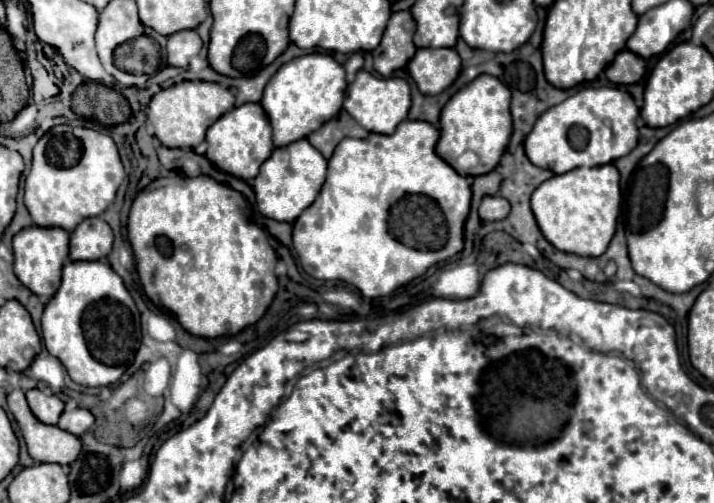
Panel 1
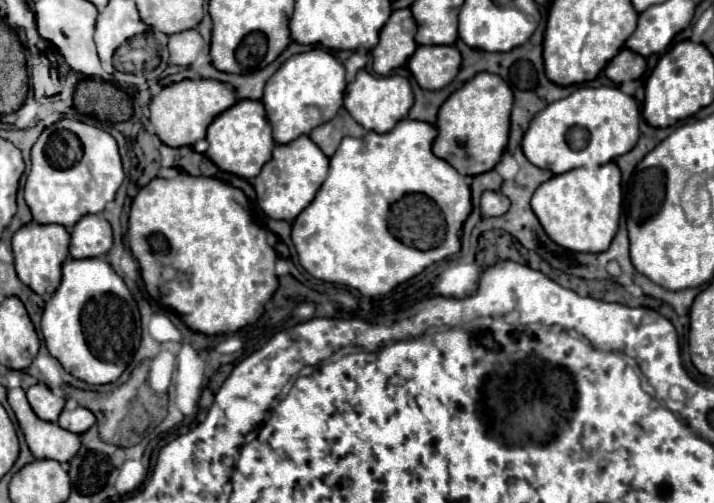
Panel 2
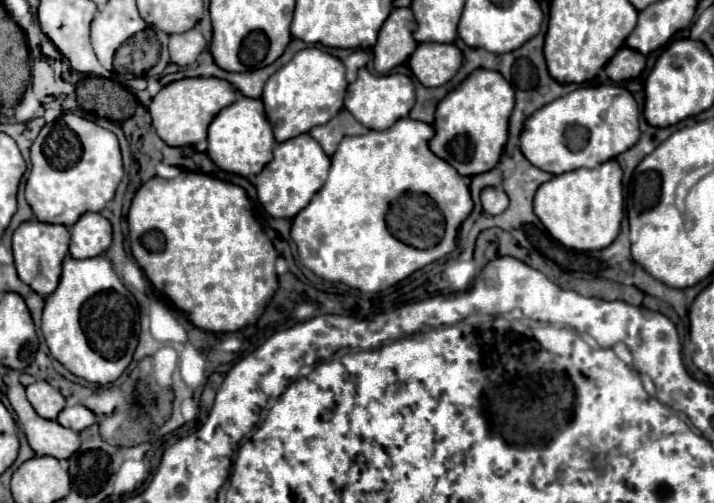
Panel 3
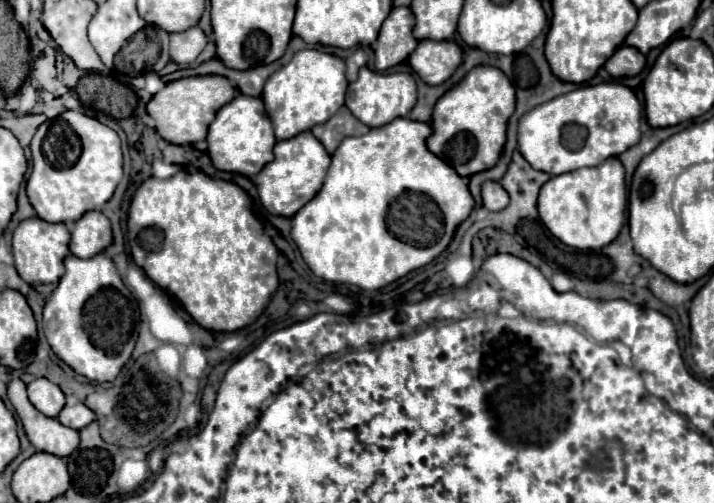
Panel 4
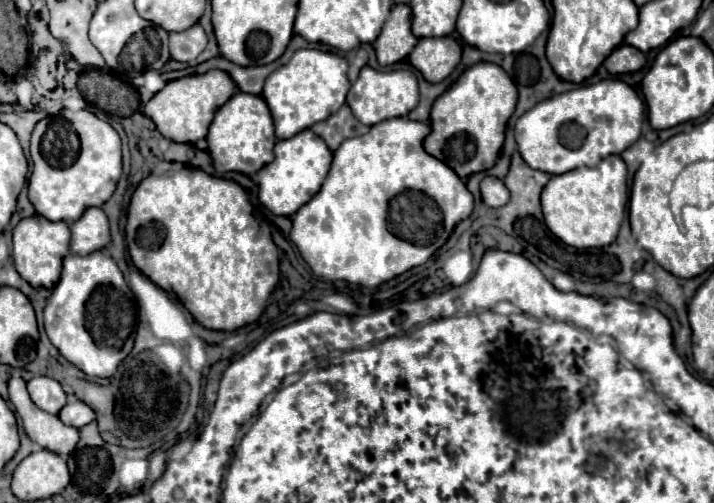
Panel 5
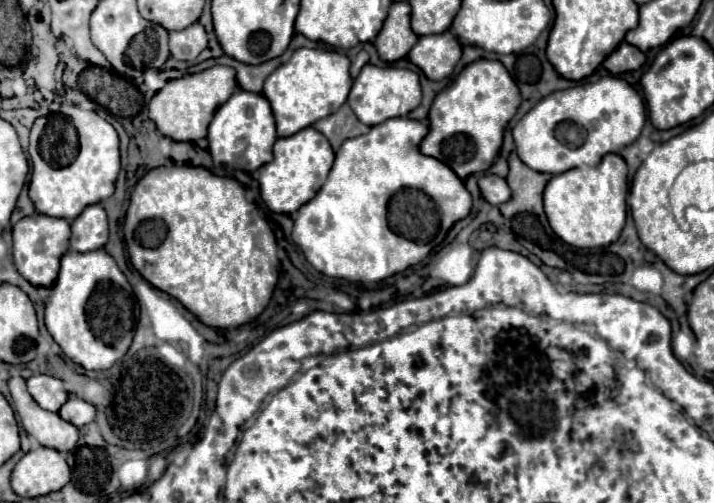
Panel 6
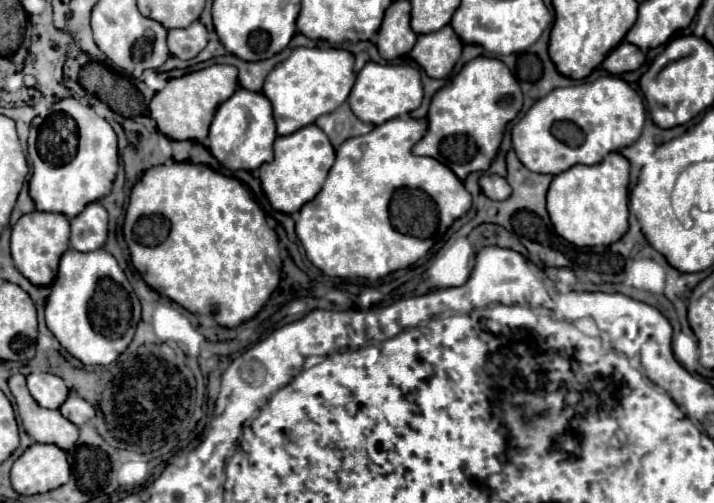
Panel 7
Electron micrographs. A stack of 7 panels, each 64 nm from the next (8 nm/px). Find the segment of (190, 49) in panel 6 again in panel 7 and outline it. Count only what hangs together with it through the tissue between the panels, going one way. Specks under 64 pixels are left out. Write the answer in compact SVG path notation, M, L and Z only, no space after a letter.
M200 20L192 22L188 28L168 30L168 48L172 56L190 60L208 44L208 32Z

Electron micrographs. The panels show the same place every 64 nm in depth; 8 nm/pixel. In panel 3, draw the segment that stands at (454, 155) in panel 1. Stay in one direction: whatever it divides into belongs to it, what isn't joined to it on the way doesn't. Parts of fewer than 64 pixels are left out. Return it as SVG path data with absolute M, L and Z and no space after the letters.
M478 68L458 88L448 92L438 108L434 120L434 138L430 150L452 164L462 176L476 176L492 170L502 154L508 138L508 118L514 108L514 88L496 72Z

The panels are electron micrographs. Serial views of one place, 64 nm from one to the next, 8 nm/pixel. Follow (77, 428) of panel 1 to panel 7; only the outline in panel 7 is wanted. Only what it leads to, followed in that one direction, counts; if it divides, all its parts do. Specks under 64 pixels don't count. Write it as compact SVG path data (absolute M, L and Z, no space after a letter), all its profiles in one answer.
M70 394L66 398L66 402L60 406L60 412L64 418L74 422L76 426L82 426L88 418L94 416L94 408L84 398L80 398L76 394Z

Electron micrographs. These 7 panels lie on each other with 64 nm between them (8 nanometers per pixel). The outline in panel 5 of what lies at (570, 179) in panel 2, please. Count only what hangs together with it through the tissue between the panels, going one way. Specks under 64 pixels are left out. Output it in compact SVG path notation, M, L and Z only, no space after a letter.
M608 156L596 168L576 168L552 176L542 190L542 212L550 232L574 248L602 248L612 244L624 220L626 202L626 164L620 156Z

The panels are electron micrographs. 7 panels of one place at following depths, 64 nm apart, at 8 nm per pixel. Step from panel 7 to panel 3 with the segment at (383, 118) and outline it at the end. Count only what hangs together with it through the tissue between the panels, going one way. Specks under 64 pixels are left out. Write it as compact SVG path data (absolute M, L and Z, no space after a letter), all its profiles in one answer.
M366 68L358 72L358 80L348 84L344 106L370 130L390 128L398 118L406 118L414 106L414 84L406 74L370 74Z

